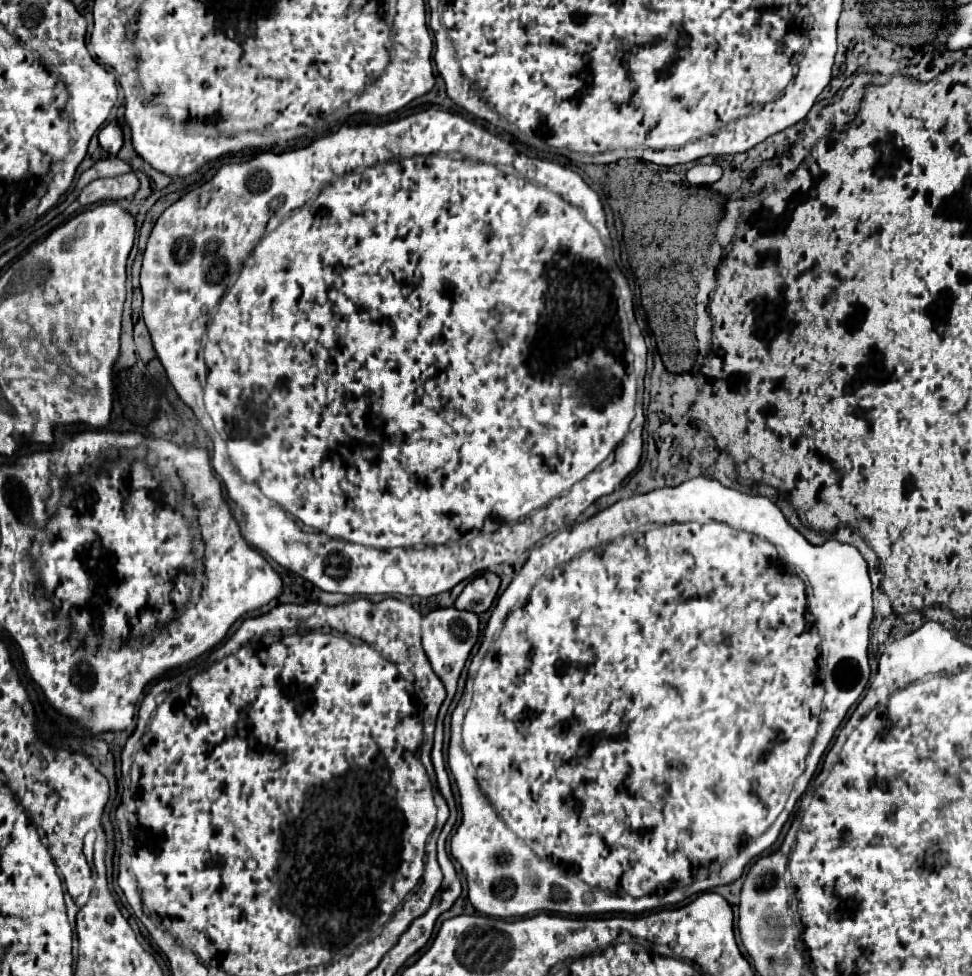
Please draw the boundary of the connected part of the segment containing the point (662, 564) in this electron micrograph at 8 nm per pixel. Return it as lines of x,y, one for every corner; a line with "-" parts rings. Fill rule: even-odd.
697,476
673,488
659,488
649,494
637,494
627,500
619,500
607,510
601,510
593,518
559,532
555,538
535,548
521,572
499,598
487,628
482,630
479,650
471,658
477,661
469,668
463,695
451,718
451,742
447,760
461,794
463,810
461,824
451,838
451,854
461,864
467,876
469,900
475,910
495,918
531,916
535,912
577,916
605,912
643,912
647,908
683,902
697,892
705,892
709,888
737,880
743,874
745,866
749,866
755,856
763,854
777,840
783,824
793,813
797,800
804,794
811,776
815,774
819,760
827,744
831,742
837,726
845,718
851,704
857,702
857,698
865,690
869,680
867,646
871,620
871,580
867,574
867,562
863,560
857,548
841,544
837,540
827,540
821,546
813,546
785,520
783,512
769,498
741,494
705,476
-
777,552
795,568
795,572
803,580
795,572
787,570
787,566
779,560
-
733,830
735,834
737,830
743,832
743,838
729,838
727,832
733,834

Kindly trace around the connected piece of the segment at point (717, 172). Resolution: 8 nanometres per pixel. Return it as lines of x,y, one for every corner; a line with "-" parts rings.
695,164
689,172
687,172
687,182
693,186
711,186
721,178
721,168
717,164
711,166
703,166
703,164

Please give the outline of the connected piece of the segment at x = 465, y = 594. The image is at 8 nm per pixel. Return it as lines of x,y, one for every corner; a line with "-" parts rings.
487,572
487,574
477,576
459,594
459,598
455,600
455,608
457,610
469,610
475,614
487,612
495,600
495,596
497,596
499,584
501,584
501,578
497,574

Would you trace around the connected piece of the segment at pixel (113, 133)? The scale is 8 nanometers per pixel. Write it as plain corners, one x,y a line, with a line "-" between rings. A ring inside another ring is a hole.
111,120
101,132
99,132
99,144
111,152
111,154
117,154
123,146
123,130
121,126
117,124
117,120

